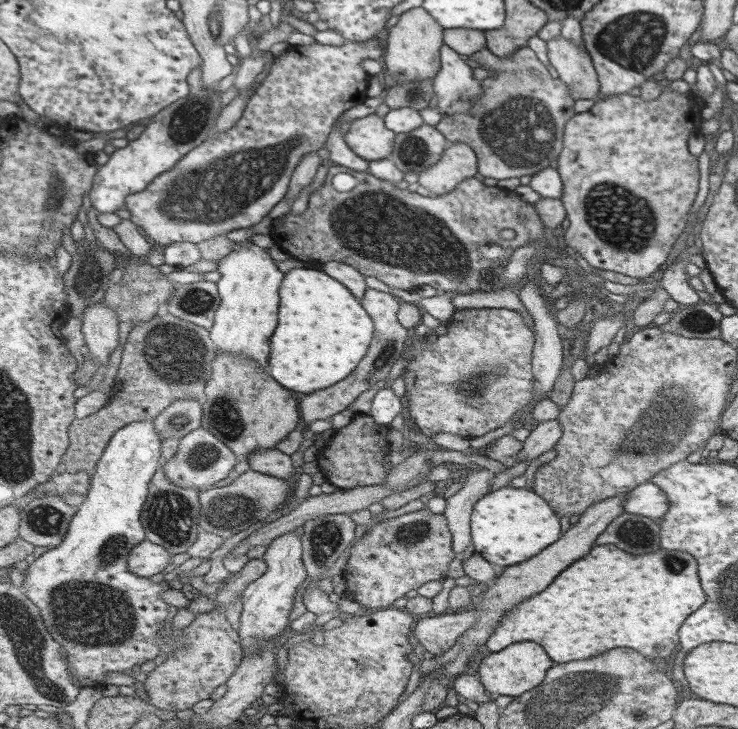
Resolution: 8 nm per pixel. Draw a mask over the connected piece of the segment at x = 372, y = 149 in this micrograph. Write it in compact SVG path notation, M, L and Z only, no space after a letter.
M371 113L351 121L344 140L359 158L369 162L385 159L391 154L395 135L385 128L381 117Z

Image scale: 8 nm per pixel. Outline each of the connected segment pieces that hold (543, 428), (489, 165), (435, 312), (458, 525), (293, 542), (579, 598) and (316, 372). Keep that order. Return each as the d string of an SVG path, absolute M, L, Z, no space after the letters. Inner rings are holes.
M556 418L539 422L522 442L522 447L518 450L517 462L525 461L528 464L543 452L551 450L561 433L561 427Z
M525 45L515 49L510 55L499 58L485 48L470 54L469 60L477 62L479 68L492 70L495 76L481 81L481 94L472 102L472 108L464 113L444 115L434 126L449 143L464 142L476 153L476 166L484 178L505 180L521 176L531 177L538 170L553 166L563 148L563 130L566 122L577 114L577 99L573 97L566 84L552 74L539 62L535 53Z
M399 288L390 289L394 297L399 297L403 302L412 303L420 307L422 312L431 315L440 322L447 322L454 314L454 306L451 302L453 291L444 291L441 295L423 298L415 291L399 290Z
M479 468L469 476L462 477L462 487L451 497L445 499L443 516L448 522L452 535L453 551L459 554L472 544L470 535L470 514L475 501L485 496L493 484L495 475L490 470Z
M293 531L276 536L268 544L267 553L263 556L266 567L264 575L249 585L241 600L243 611L239 618L238 632L242 638L245 656L255 656L255 654L269 651L273 636L281 633L285 628L295 588L298 588L299 582L305 578L305 572L301 566L302 558L303 546L299 544L299 538ZM263 644L269 645L265 649Z
M595 546L585 558L581 558L581 562L573 562L569 570L563 570L561 578L557 578L557 582L553 582L549 590L543 590L533 598L526 598L515 608L508 610L500 618L485 646L490 652L499 652L516 642L537 642L539 646L545 646L545 653L553 658L554 664L585 660L619 646L633 648L639 654L645 654L643 658L649 660L663 660L675 648L677 630L683 620L707 600L704 590L699 588L699 568L696 561L680 550L675 552L675 556L677 558L669 558L669 562L665 562L665 550L657 550L645 556L631 556L615 546Z
M309 264L285 273L281 298L285 298L285 302L281 302L281 326L277 326L277 334L273 334L269 374L287 390L303 394L343 380L365 356L373 336L373 324L359 306L359 300L337 280Z

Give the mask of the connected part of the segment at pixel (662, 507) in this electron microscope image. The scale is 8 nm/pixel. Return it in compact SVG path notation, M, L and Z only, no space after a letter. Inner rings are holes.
M651 481L641 483L624 496L624 512L659 521L670 508L666 494Z

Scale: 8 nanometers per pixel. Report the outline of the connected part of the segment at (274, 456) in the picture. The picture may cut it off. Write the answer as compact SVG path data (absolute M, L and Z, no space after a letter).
M275 447L251 453L247 462L250 469L268 474L269 476L285 479L293 474L293 462L290 455L279 452Z

